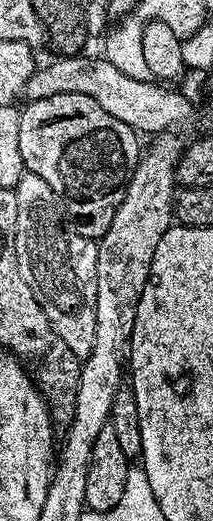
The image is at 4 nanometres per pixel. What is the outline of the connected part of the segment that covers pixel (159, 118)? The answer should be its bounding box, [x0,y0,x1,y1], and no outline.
[24,53,194,137]

